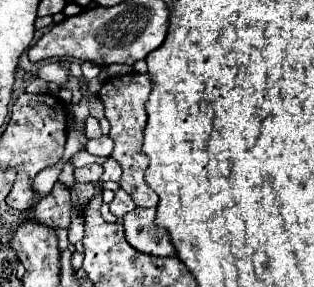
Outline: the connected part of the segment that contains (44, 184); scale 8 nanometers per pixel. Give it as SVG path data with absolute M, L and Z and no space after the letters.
M62 157L60 165L50 167L50 169L44 169L44 171L40 171L40 173L36 175L34 189L38 189L38 193L40 193L40 195L48 195L48 193L52 191L54 183L58 181L58 173L60 173L60 169L62 169L62 165L64 165L66 161L68 161L68 159L66 159L66 157Z

